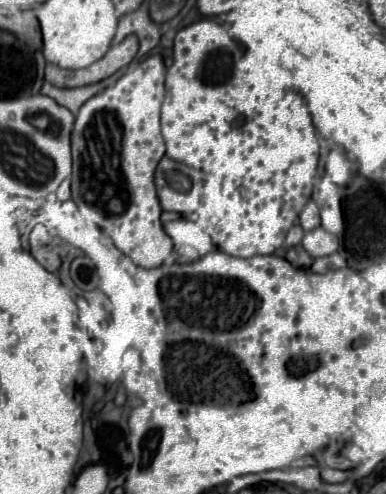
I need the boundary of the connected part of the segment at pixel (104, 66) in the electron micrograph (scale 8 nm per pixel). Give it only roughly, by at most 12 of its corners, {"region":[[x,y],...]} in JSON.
{"region":[[138,37],[120,45],[84,69],[66,71],[46,65],[54,87],[98,83],[126,67],[138,51]]}

